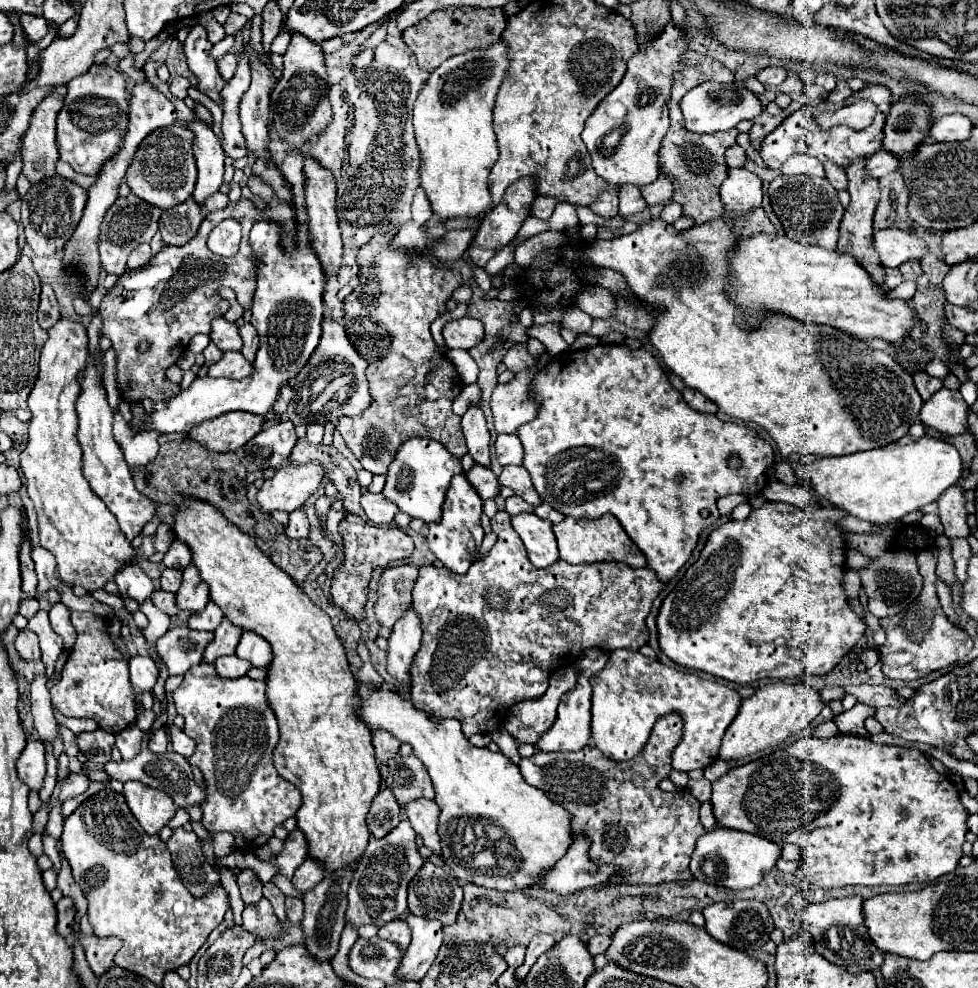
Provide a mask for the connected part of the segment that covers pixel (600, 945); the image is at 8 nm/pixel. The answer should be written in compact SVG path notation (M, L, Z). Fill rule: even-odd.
M595 935L595 937L587 943L587 949L591 951L591 955L597 955L597 953L607 951L609 945L611 945L611 935Z

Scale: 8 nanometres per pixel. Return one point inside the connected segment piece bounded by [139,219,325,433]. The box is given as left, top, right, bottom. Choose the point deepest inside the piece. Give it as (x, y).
(288, 303)

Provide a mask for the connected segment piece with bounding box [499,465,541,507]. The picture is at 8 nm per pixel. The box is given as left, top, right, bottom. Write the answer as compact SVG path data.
M507 465L503 467L501 475L499 475L499 481L501 485L505 487L511 487L515 491L515 495L523 497L527 503L531 503L533 507L541 503L541 497L539 493L535 491L533 483L531 483L531 477L527 473L525 467L513 467L513 465Z

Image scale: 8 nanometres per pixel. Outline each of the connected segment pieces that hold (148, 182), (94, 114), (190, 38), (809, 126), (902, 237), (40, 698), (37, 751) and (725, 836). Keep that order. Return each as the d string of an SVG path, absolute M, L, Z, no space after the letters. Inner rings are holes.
M179 123L171 125L171 129L157 129L155 133L151 133L151 137L147 137L143 145L139 145L139 153L135 153L125 175L131 193L159 209L169 209L191 197L197 181L197 167L191 145L193 133Z
M91 65L85 75L75 77L67 85L65 105L57 115L57 149L59 159L69 163L77 173L97 175L103 163L119 149L127 129L127 97L125 79L113 67Z
M201 25L191 27L191 31L183 43L183 49L187 55L187 65L189 65L191 73L197 77L199 91L209 95L215 103L221 105L219 91L227 85L227 81L221 79L221 75L217 71L217 61L213 57L209 57L211 43L207 41L207 33Z
M867 85L865 89L861 91L855 91L849 99L843 101L843 105L849 105L853 103L855 99L859 97L867 97L871 99L875 105L877 105L877 115L875 115L875 121L873 125L869 125L867 129L863 131L855 131L851 127L845 127L845 125L839 125L839 127L831 127L827 131L823 131L817 123L815 123L815 113L817 111L823 111L823 109L813 109L813 107L803 107L803 109L797 109L795 113L791 113L775 131L771 131L763 143L761 143L761 149L759 149L759 155L761 159L767 163L767 167L771 169L779 169L787 157L795 155L795 153L809 153L813 157L817 157L819 161L833 161L841 167L847 167L855 157L867 157L867 155L873 155L881 149L881 143L883 143L883 125L885 125L885 119L889 115L889 109L891 109L891 93L889 89L881 87L881 85Z
M879 229L873 233L873 247L885 267L897 267L909 259L921 259L927 245L915 233L903 229Z
M35 673L31 681L31 713L35 719L35 729L39 731L41 741L53 741L57 735L57 721L51 707L51 697L47 689L47 673Z
M29 741L17 759L19 777L31 787L31 791L39 791L45 779L45 747L41 741Z
M715 827L699 837L689 869L693 877L703 883L721 885L729 889L747 889L759 885L763 875L775 867L779 855L781 855L781 847L773 841L737 829Z

